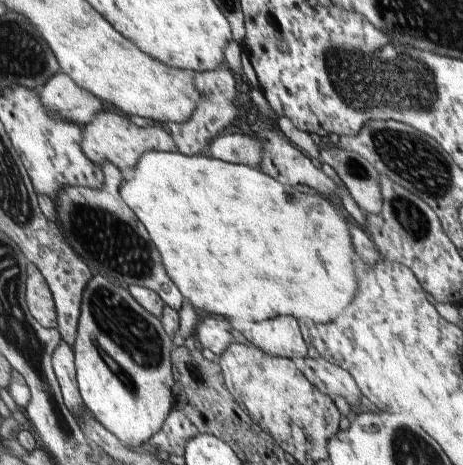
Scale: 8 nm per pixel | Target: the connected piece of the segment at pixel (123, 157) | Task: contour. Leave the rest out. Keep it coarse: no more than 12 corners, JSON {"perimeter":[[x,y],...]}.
{"perimeter":[[99,111],[83,124],[82,151],[122,173],[147,151],[179,152],[163,127]]}

